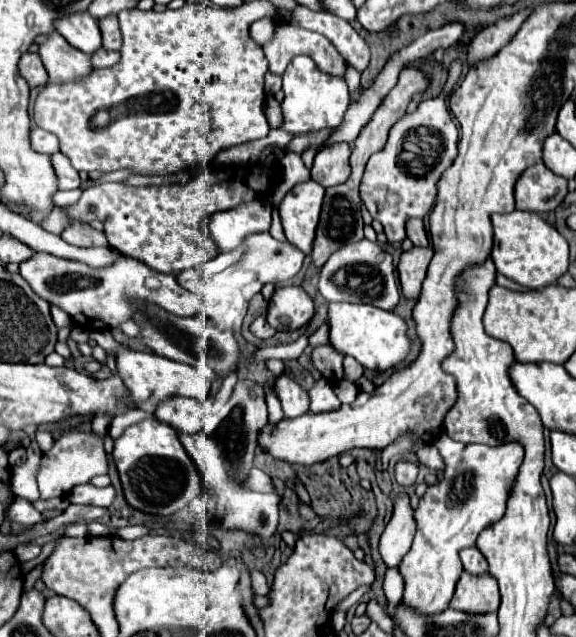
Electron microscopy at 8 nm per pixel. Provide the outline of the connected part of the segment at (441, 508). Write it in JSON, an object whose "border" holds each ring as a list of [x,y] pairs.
{"border":[[[435,428],[435,440],[433,440],[433,446],[435,446],[435,448],[439,450],[439,454],[443,456],[443,462],[445,462],[445,476],[443,476],[443,480],[441,480],[437,486],[429,486],[427,492],[423,494],[423,498],[419,500],[419,506],[417,506],[417,510],[415,510],[417,534],[415,534],[415,540],[413,540],[411,550],[403,556],[403,560],[401,560],[401,564],[399,564],[399,570],[401,570],[403,578],[405,578],[403,602],[405,602],[407,606],[419,610],[421,614],[435,614],[435,612],[441,612],[441,610],[447,608],[447,604],[449,604],[449,600],[451,600],[451,594],[453,594],[453,590],[455,590],[455,584],[457,584],[457,580],[459,580],[459,576],[461,576],[461,572],[463,572],[463,564],[461,564],[459,552],[461,552],[463,548],[471,548],[471,546],[475,546],[477,536],[479,536],[479,534],[481,534],[489,524],[495,524],[495,520],[501,520],[501,516],[505,514],[505,504],[507,504],[507,500],[509,500],[509,488],[513,488],[513,476],[517,476],[519,466],[521,466],[521,462],[523,462],[523,458],[525,458],[525,450],[523,450],[523,446],[521,446],[519,442],[509,442],[509,444],[495,446],[495,448],[493,448],[493,446],[481,446],[481,444],[467,444],[467,446],[463,446],[461,442],[451,440],[451,438],[449,438],[441,428]]]}

